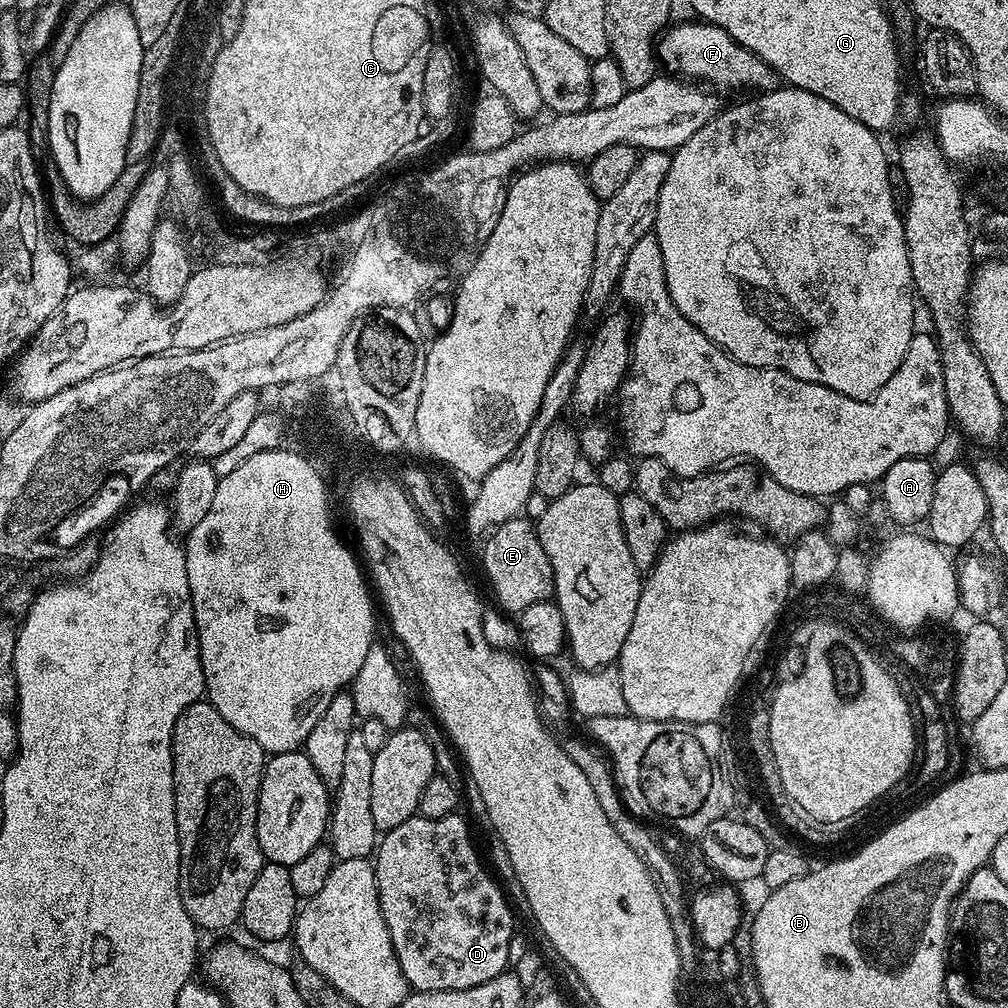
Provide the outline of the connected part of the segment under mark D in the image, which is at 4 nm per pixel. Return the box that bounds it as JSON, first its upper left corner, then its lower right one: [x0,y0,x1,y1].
[374,814,514,992]

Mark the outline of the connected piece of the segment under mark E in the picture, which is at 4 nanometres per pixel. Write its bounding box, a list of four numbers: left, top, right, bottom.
[484,514,554,614]

